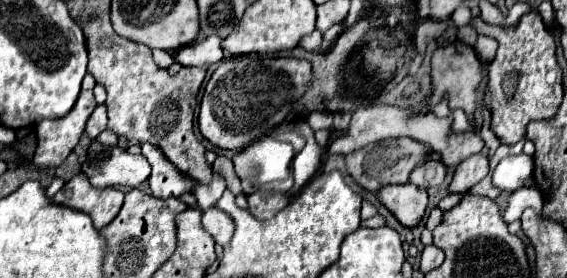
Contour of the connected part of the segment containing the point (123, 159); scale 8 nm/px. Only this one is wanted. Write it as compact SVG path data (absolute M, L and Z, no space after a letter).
M93 141L87 153L87 161L83 163L83 173L89 177L89 181L95 187L139 187L143 185L151 175L151 165L143 155L131 155L125 153L121 147L113 147L111 153L105 151L109 147L103 147L99 141Z

